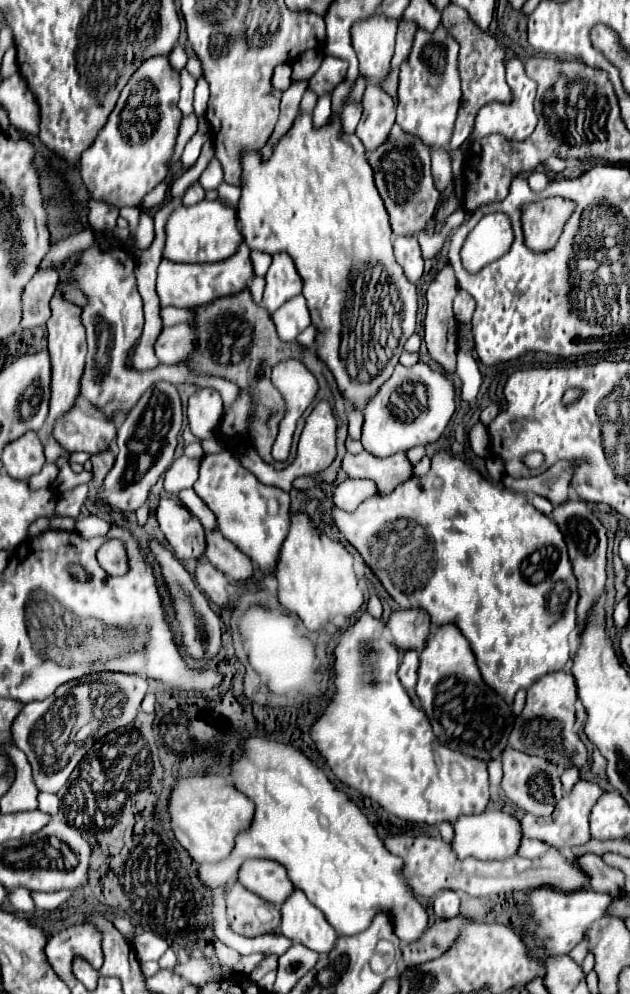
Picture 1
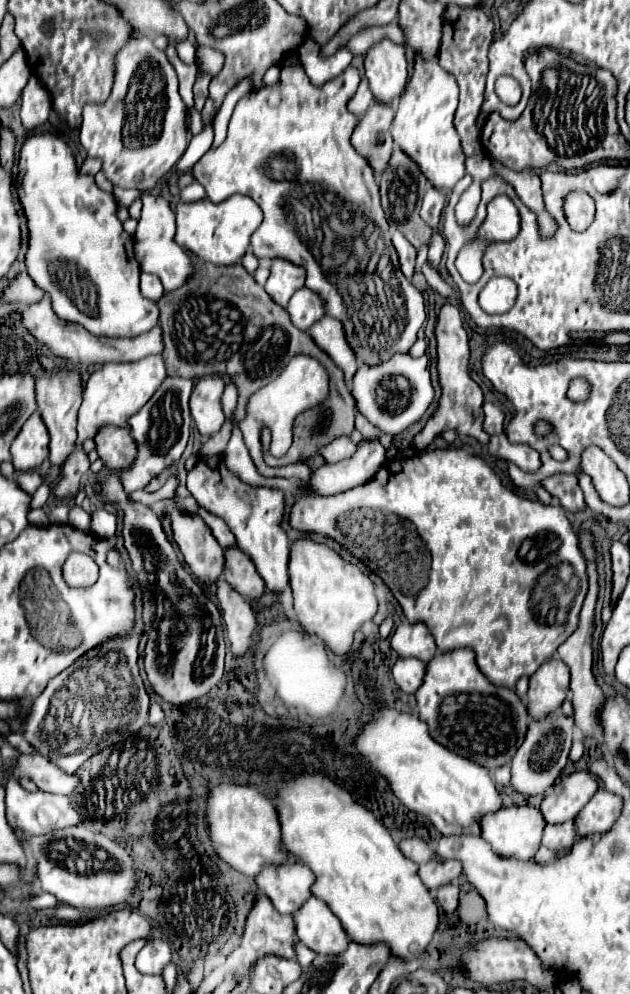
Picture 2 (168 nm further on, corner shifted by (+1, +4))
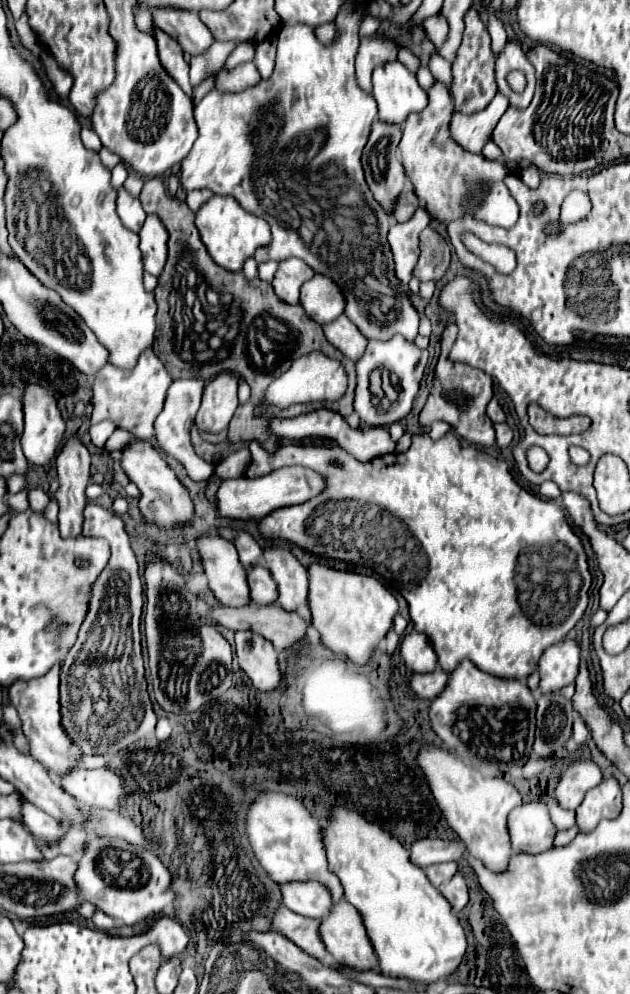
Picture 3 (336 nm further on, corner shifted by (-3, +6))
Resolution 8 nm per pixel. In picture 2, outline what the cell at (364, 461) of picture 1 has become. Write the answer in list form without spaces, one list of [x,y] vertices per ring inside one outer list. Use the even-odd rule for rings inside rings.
[[[340,437],[340,439],[332,441],[328,447],[324,447],[320,453],[328,463],[338,463],[338,461],[354,455],[354,451],[356,451],[356,445],[348,437]]]

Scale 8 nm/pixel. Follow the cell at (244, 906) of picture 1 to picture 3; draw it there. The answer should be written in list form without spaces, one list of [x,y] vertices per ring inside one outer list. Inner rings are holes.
[[[280,907],[272,919],[272,925],[286,937],[290,937],[300,949],[310,953],[312,957],[324,961],[328,957],[322,939],[318,937],[318,919],[308,919],[292,913],[286,907]]]

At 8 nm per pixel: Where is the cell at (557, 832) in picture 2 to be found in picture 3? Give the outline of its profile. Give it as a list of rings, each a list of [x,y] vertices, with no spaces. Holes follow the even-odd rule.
[[[556,801],[550,803],[550,817],[554,821],[554,825],[558,827],[558,831],[562,829],[570,829],[576,821],[574,821],[574,811],[568,811],[568,809],[562,809]]]

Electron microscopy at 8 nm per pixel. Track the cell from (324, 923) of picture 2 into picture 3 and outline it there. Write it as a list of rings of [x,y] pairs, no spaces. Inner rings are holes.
[[[334,903],[330,915],[320,925],[320,933],[326,949],[340,965],[354,971],[378,967],[378,957],[362,925],[362,917],[350,903]]]

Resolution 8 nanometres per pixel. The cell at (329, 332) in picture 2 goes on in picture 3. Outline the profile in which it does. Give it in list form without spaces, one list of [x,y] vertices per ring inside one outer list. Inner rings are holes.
[[[346,315],[338,317],[334,323],[328,323],[324,327],[324,333],[326,339],[352,361],[356,361],[364,353],[368,343],[368,339],[358,331],[358,327]]]

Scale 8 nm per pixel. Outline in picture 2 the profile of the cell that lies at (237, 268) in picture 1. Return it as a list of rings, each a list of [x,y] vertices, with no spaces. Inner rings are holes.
[[[144,195],[142,197],[142,217],[138,221],[138,229],[134,235],[134,251],[136,251],[136,259],[140,263],[142,273],[152,273],[156,275],[164,289],[176,291],[180,289],[188,279],[194,277],[194,263],[192,259],[174,243],[174,231],[176,231],[176,223],[174,223],[174,211],[170,209],[168,201],[160,195]]]

